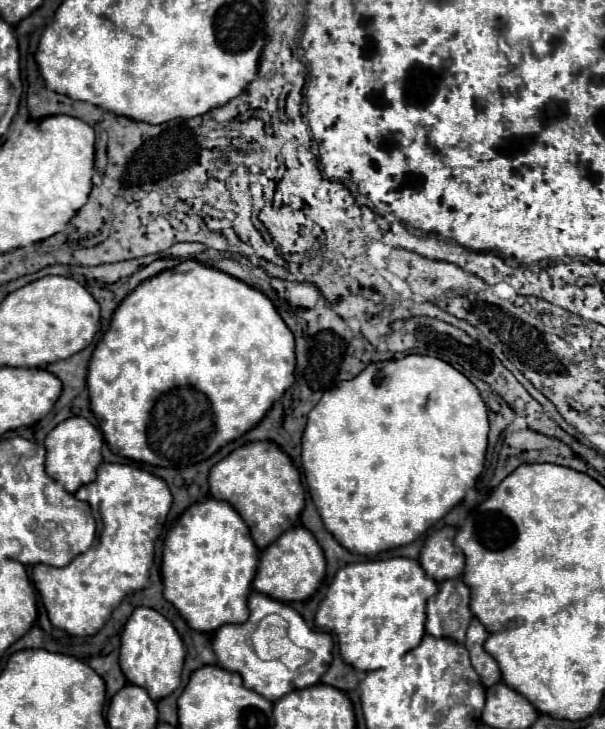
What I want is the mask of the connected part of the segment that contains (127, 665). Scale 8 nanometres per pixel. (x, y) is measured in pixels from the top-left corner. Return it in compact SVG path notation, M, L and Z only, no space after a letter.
M136 607L124 625L120 645L120 667L126 679L132 685L140 685L142 689L148 687L148 695L158 701L162 697L168 697L180 685L182 665L184 643L178 637L174 625L150 607Z

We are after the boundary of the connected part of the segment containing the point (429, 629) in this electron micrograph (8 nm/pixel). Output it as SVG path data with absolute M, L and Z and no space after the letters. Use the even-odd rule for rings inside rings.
M448 579L440 583L440 595L428 599L426 633L434 637L448 637L464 643L466 629L472 621L470 587L462 579Z

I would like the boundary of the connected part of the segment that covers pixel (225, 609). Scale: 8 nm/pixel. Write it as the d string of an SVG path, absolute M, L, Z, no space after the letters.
M208 497L200 503L190 505L164 539L164 555L162 555L164 597L180 611L186 623L196 631L214 633L220 625L244 623L250 613L246 599L252 589L256 565L258 565L258 547L254 545L248 533L248 525L244 525L242 517L236 513L236 509L232 509L232 505Z

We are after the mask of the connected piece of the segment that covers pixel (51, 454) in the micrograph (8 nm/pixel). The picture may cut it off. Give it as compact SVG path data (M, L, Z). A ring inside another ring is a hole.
M70 417L56 425L44 439L46 447L46 473L58 481L68 493L76 493L78 487L96 479L96 467L102 463L100 447L104 443L102 433L84 417Z

